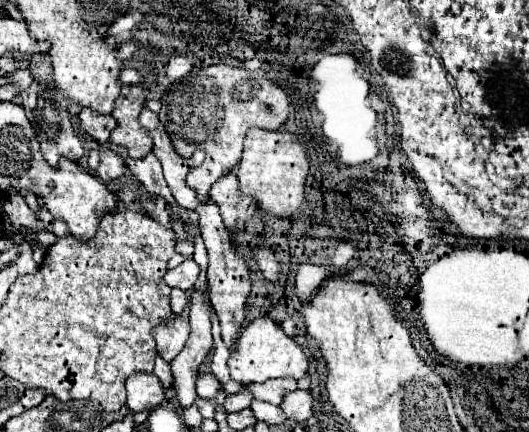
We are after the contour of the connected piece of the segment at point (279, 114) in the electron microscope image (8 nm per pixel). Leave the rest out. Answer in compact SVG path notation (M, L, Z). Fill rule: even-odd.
M226 42L198 48L202 48L200 64L180 80L180 92L166 92L162 96L160 122L166 126L166 132L182 158L190 158L196 150L206 154L204 162L188 176L188 186L194 188L200 198L206 198L210 186L226 170L238 164L246 132L250 128L280 128L286 122L292 104L286 90L276 82L270 82L266 74L254 74L254 66L236 66L236 56L226 56ZM232 110L238 112L236 120L232 118Z

